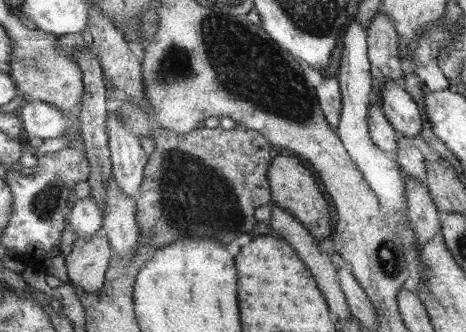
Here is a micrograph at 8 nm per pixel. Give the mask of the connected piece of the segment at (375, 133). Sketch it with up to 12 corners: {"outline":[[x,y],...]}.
{"outline":[[371,104],[369,132],[377,147],[395,156],[402,135],[382,107]]}

